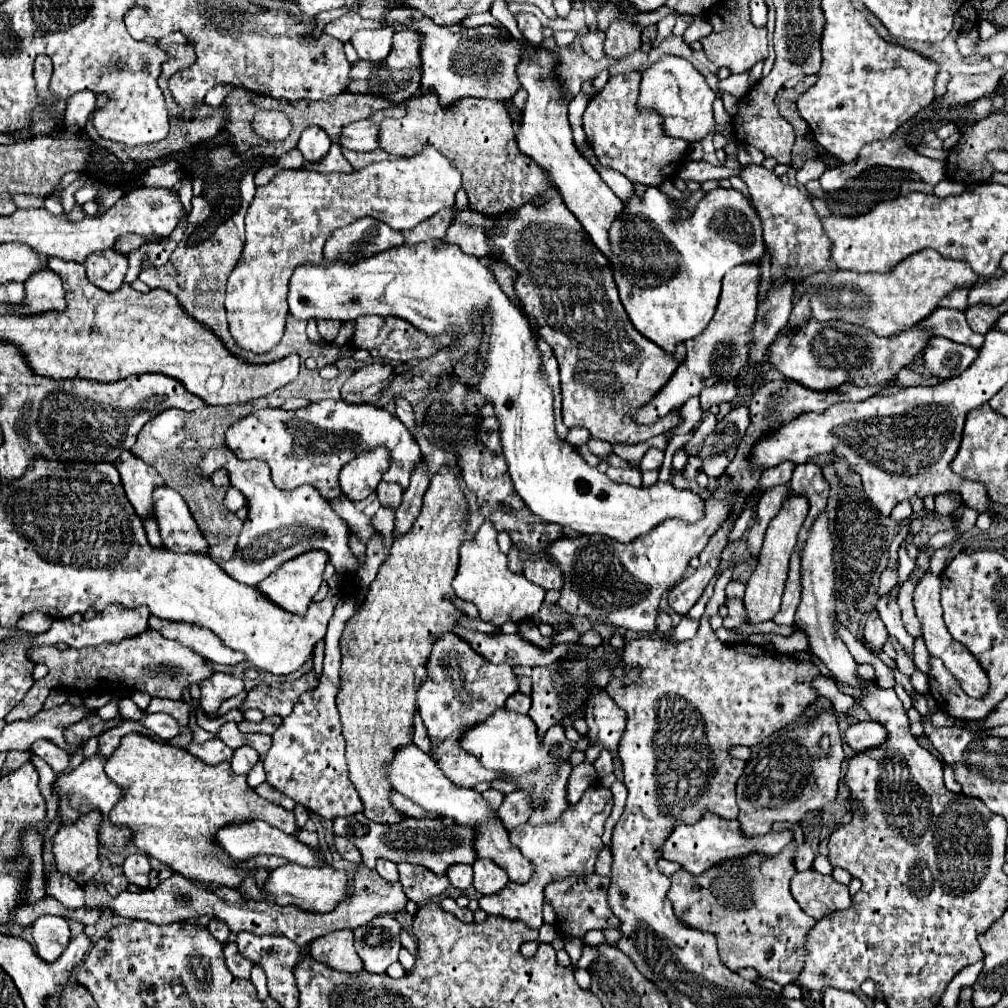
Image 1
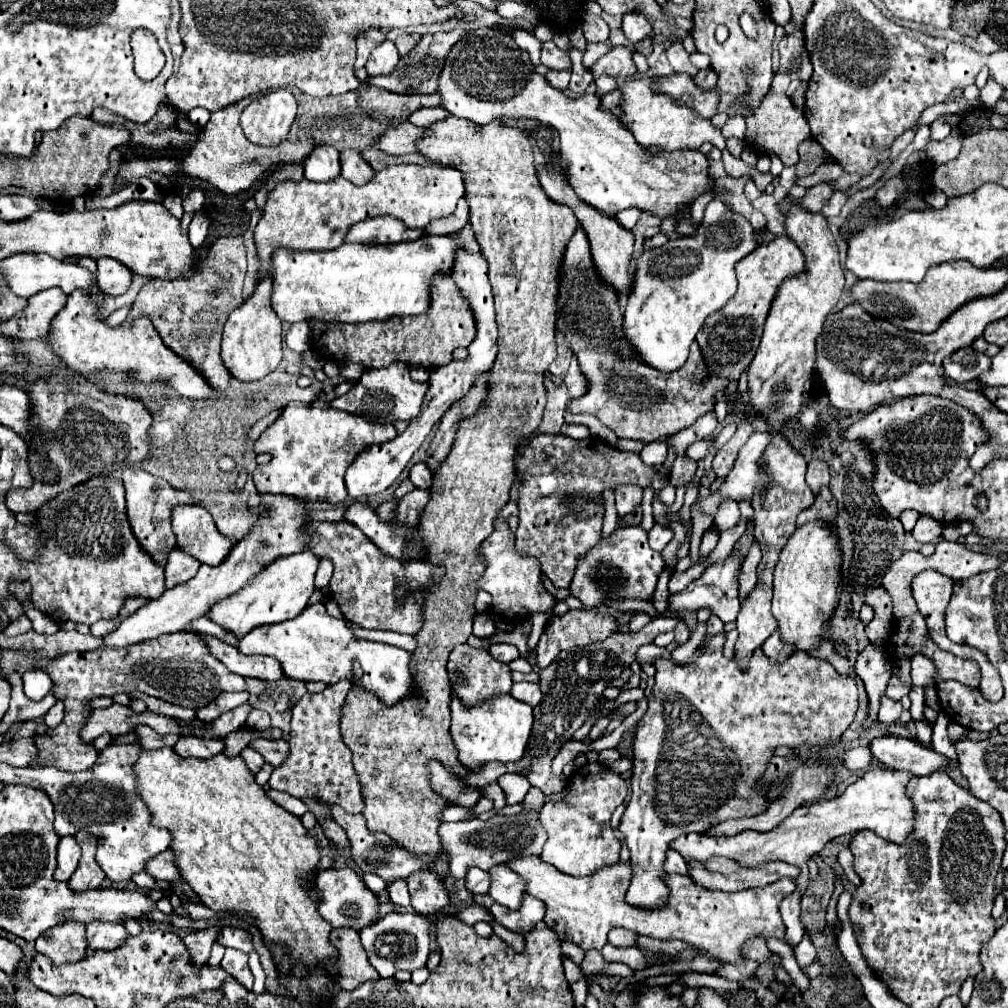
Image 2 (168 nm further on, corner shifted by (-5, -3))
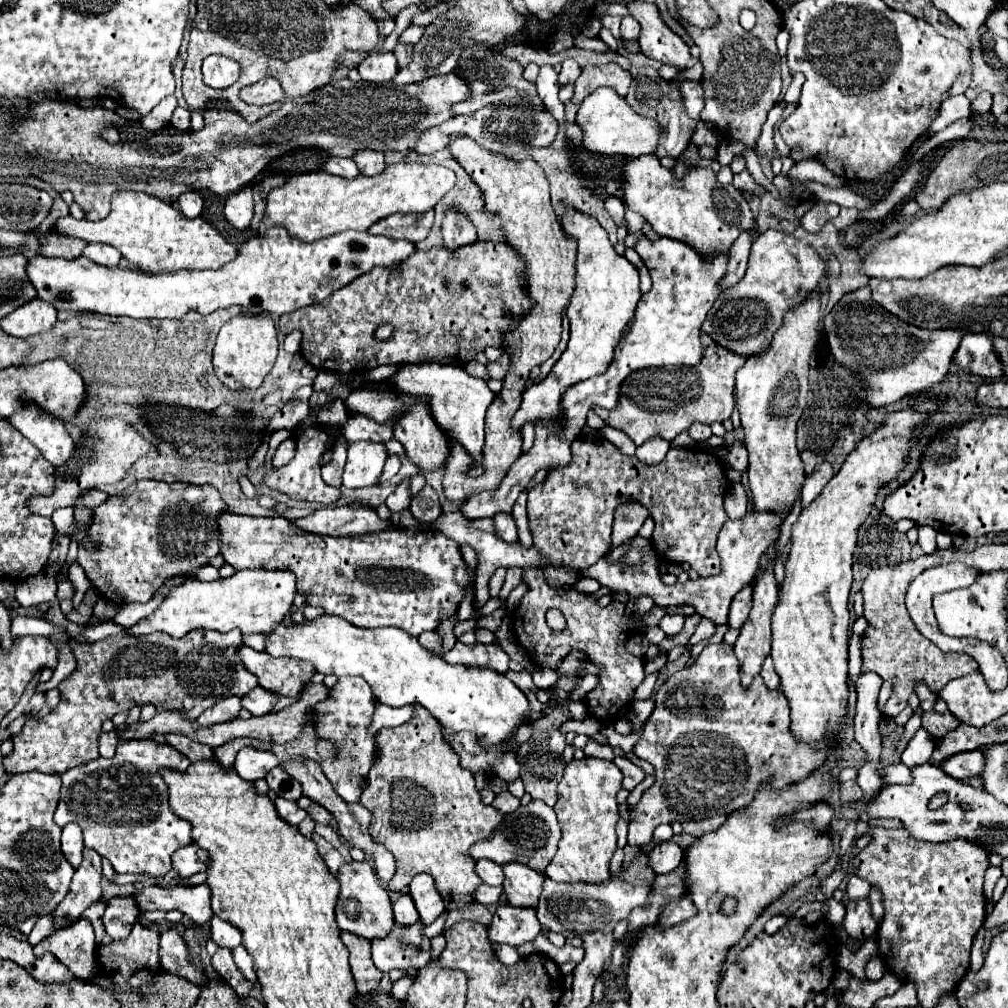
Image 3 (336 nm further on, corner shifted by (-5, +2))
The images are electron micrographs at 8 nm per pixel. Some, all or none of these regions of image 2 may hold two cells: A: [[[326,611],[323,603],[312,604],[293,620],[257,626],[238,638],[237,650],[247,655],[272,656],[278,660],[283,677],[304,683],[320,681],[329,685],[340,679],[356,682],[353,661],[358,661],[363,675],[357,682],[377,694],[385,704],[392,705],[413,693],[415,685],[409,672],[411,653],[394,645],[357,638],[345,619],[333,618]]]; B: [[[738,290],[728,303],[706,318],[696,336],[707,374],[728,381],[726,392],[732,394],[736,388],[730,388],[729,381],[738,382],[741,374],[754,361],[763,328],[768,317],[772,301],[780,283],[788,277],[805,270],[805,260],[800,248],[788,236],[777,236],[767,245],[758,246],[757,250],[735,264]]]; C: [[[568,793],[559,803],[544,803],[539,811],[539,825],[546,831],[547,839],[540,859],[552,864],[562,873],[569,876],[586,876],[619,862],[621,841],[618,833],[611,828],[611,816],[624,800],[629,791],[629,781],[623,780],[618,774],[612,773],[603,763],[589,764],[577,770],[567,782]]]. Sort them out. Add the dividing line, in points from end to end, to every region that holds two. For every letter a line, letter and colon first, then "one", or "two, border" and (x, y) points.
A: one
B: one
C: one

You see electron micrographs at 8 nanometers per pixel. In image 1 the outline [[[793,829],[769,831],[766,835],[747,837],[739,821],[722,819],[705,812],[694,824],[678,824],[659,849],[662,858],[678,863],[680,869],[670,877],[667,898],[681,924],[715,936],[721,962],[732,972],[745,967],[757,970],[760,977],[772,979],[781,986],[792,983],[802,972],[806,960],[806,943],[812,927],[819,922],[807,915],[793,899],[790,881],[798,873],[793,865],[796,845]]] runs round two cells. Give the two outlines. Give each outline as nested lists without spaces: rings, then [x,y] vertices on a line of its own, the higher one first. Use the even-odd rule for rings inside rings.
[[[705,812],[705,815],[702,815],[702,819],[698,820],[697,823],[678,824],[677,828],[674,828],[674,831],[670,832],[670,836],[666,838],[665,844],[659,849],[659,853],[663,859],[678,863],[680,868],[684,868],[695,875],[702,875],[702,873],[709,871],[709,868],[713,868],[713,866],[728,859],[749,855],[774,857],[794,839],[793,829],[769,831],[766,835],[747,837],[743,833],[739,821],[728,821],[714,813]]]
[[[791,840],[780,853],[774,857],[749,855],[736,857],[719,863],[702,875],[695,875],[680,868],[670,877],[670,889],[667,898],[672,903],[675,917],[681,924],[698,929],[715,936],[721,962],[732,972],[738,972],[745,967],[757,970],[760,977],[772,979],[781,986],[792,983],[802,972],[806,960],[806,943],[812,927],[819,922],[807,915],[793,899],[790,881],[798,873],[793,865],[796,840]]]

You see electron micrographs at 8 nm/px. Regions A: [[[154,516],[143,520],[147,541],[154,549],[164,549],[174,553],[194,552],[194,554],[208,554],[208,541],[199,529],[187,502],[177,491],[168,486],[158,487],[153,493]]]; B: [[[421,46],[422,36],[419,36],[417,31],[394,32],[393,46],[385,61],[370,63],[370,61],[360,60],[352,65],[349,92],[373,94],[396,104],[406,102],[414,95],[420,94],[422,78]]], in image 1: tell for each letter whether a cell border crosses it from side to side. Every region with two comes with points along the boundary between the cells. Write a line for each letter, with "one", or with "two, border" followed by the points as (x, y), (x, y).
A: two, border (154, 515), (161, 544), (164, 547)
B: one

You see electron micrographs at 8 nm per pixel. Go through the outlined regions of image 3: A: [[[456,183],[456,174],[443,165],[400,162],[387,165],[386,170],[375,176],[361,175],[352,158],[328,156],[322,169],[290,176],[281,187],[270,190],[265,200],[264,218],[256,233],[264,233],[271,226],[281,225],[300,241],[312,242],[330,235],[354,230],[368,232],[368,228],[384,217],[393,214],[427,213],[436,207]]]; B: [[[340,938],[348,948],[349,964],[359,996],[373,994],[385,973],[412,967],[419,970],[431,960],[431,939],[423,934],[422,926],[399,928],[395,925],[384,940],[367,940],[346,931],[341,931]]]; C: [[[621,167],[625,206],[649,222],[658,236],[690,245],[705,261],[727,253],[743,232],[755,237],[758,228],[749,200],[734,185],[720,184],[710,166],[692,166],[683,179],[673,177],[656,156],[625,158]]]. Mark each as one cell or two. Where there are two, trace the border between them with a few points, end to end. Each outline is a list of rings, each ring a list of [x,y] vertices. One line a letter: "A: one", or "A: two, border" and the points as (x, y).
A: two, border (322, 169), (347, 179), (353, 179), (360, 175)
B: two, border (371, 940), (370, 958), (373, 964), (384, 973)
C: one

